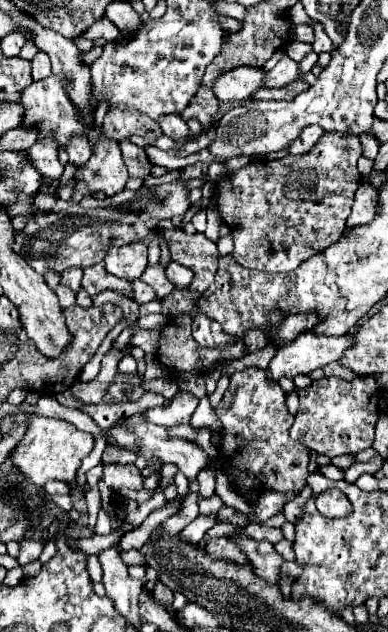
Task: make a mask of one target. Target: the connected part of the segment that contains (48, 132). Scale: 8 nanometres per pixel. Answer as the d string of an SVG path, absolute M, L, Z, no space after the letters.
M49 75L47 79L35 81L29 87L25 87L25 91L21 93L21 103L25 107L21 125L27 129L37 131L37 139L55 139L59 143L59 149L65 149L69 139L73 135L85 135L87 127L85 121L81 117L81 111L77 109L77 105L69 99L67 93L67 79L59 79L57 75Z

